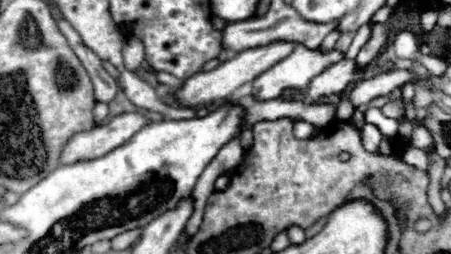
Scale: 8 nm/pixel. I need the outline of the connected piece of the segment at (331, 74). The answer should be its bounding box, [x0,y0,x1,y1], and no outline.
[306,60,362,102]

